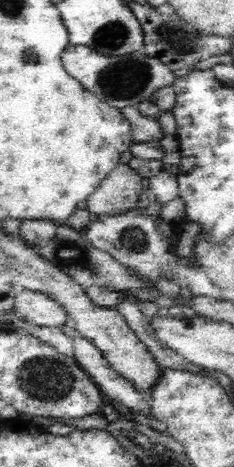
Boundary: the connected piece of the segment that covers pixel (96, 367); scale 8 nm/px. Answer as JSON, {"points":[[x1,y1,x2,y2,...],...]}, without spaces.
{"points":[[82,335,74,338,74,358,100,387,108,401,121,402,133,414,151,414,150,396,136,392,130,381,118,376,106,361,103,352]]}

